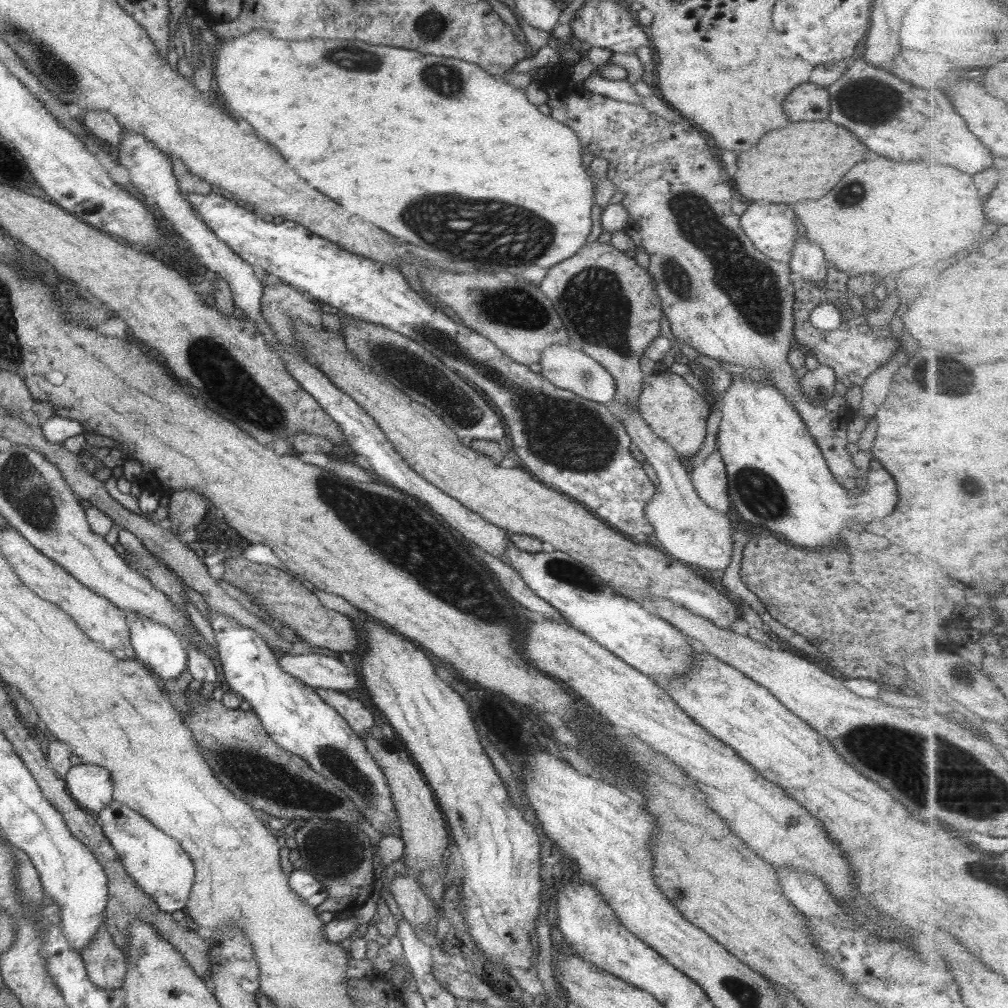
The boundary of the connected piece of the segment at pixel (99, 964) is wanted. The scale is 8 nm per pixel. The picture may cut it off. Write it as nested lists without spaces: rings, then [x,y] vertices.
[[[101,922],[85,946],[80,948],[78,955],[83,961],[86,977],[102,989],[121,989],[127,962],[121,949],[112,941],[105,923]]]

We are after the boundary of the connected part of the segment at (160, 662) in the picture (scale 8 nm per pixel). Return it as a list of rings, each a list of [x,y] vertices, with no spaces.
[[[128,613],[126,621],[130,636],[129,642],[134,655],[153,672],[160,682],[176,678],[186,669],[186,644],[179,635],[176,635],[169,627],[137,613]]]

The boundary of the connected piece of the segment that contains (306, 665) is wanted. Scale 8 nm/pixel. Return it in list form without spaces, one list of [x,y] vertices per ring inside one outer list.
[[[275,652],[275,655],[277,664],[283,672],[297,678],[309,688],[343,692],[361,684],[354,671],[334,657],[304,652]]]

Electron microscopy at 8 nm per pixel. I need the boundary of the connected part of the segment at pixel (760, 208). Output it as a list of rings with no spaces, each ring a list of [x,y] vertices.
[[[749,201],[746,209],[740,215],[739,226],[761,254],[764,254],[768,259],[788,264],[791,249],[798,238],[795,227],[796,220],[796,213],[793,212],[791,205],[783,203],[757,204]]]

